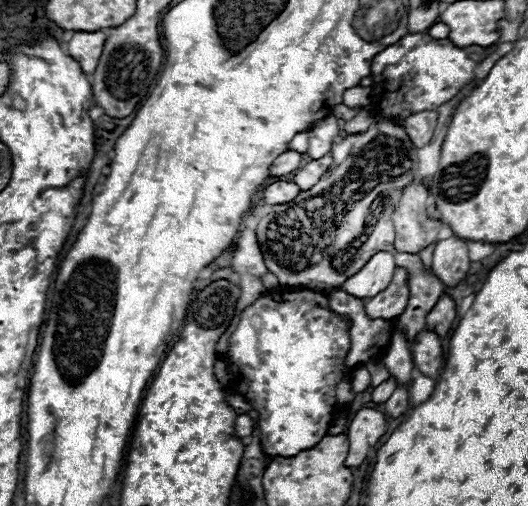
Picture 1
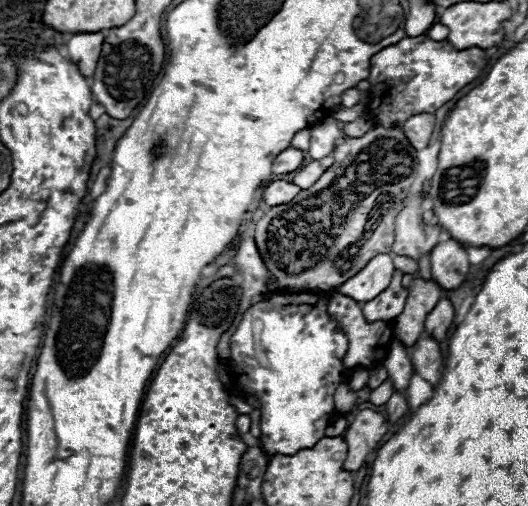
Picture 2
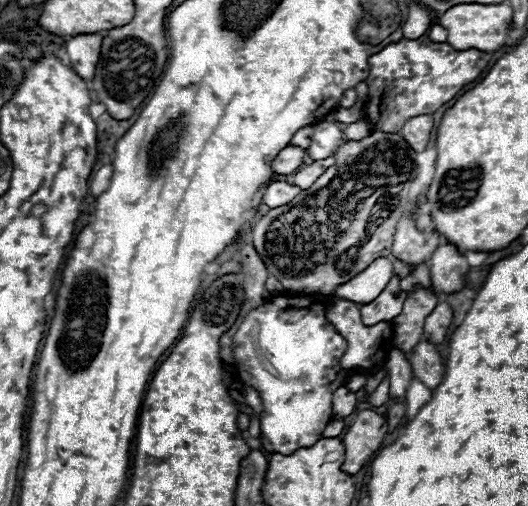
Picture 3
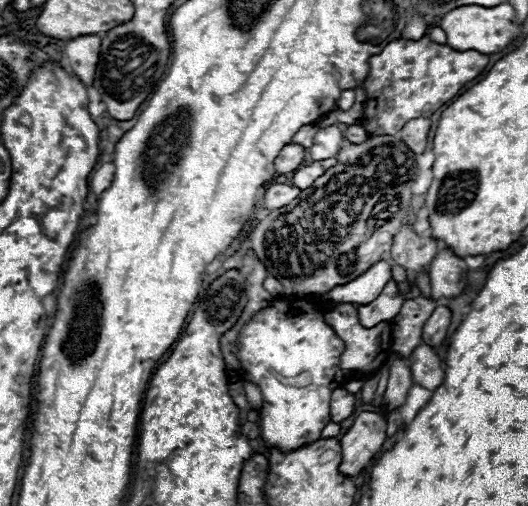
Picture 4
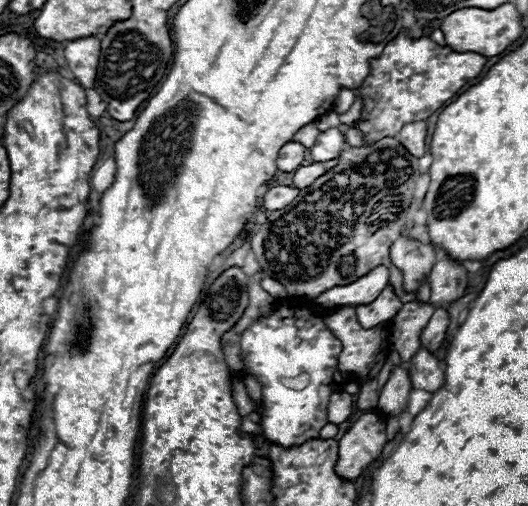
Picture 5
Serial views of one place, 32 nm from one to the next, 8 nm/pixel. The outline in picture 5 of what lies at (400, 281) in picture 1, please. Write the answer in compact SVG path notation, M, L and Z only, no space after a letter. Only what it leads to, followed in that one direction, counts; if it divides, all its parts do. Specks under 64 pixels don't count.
M386 286L384 292L382 292L374 302L370 302L370 304L360 304L360 306L356 306L354 310L356 310L356 316L358 316L358 320L360 320L360 324L362 324L364 328L374 328L374 326L378 326L380 322L390 320L400 308L402 308L402 302L394 296L392 288Z

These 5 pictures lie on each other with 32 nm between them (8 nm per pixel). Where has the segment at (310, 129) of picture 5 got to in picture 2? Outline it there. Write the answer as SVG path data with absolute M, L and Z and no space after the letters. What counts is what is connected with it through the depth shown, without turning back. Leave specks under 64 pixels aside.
M304 128L304 130L300 130L300 132L296 132L296 136L292 138L292 142L290 142L290 146L292 148L300 148L300 150L308 150L308 144L310 144L310 128Z

